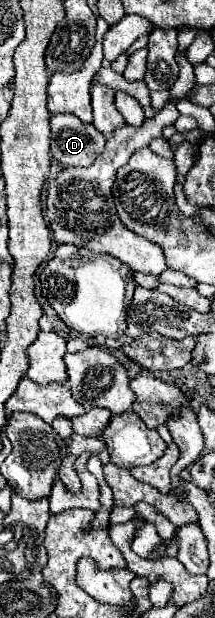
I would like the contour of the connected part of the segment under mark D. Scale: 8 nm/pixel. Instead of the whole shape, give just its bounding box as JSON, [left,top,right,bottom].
[51,114,105,166]

